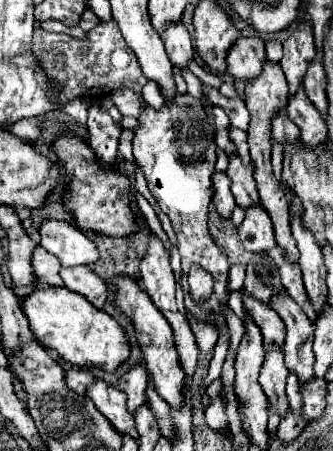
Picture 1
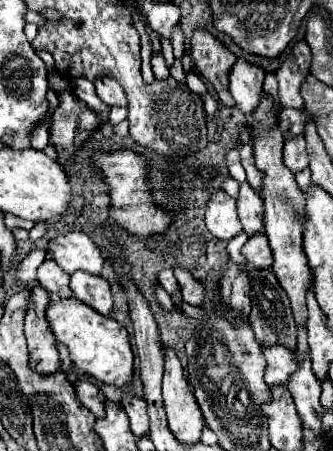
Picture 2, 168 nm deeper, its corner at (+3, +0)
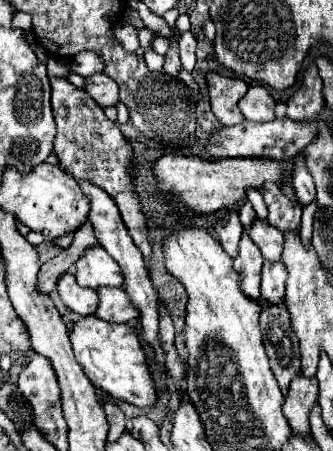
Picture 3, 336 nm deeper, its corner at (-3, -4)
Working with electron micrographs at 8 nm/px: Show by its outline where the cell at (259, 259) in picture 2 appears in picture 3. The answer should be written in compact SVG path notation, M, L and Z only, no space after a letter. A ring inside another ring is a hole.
M264 262L262 268L262 286L260 300L270 306L278 306L284 300L284 282L286 282L286 266L282 262Z

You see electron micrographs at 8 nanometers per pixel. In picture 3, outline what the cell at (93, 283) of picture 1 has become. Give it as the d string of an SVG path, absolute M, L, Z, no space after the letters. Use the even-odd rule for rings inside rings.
M98 288L98 296L100 296L100 306L96 310L98 318L118 324L138 322L140 312L122 288Z

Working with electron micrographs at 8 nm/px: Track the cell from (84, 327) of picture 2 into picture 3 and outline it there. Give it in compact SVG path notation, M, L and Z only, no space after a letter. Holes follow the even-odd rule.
M86 316L72 326L70 342L78 364L82 366L88 380L104 390L114 400L130 402L138 408L150 408L156 404L158 394L148 370L146 352L138 340L138 334L128 324L108 324L98 316Z

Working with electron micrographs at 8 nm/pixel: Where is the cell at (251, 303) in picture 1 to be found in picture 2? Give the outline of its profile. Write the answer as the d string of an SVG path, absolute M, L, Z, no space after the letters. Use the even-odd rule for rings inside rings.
M262 346L262 354L266 358L266 384L286 384L290 374L296 370L296 362L286 350L286 346Z

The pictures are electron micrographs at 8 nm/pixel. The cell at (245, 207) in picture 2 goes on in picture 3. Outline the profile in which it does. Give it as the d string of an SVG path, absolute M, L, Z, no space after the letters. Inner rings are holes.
M256 220L254 226L248 230L252 242L262 250L264 260L268 262L280 262L282 248L284 248L284 236L278 228L270 226L266 220Z

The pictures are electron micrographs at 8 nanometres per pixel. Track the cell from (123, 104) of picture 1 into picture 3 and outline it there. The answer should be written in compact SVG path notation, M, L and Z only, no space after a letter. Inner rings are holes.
M104 72L84 78L84 90L98 102L98 106L116 106L118 104L118 84L108 78Z

